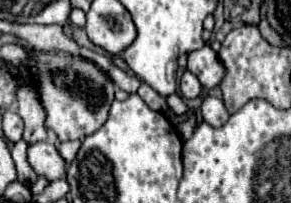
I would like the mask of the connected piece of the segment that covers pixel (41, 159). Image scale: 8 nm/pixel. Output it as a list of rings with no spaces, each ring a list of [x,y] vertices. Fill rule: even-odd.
[[[41,141],[41,143],[29,145],[29,149],[27,149],[27,161],[29,161],[31,169],[37,175],[47,177],[49,181],[63,177],[65,161],[61,159],[61,155],[55,149],[55,145],[51,145],[51,143]]]

